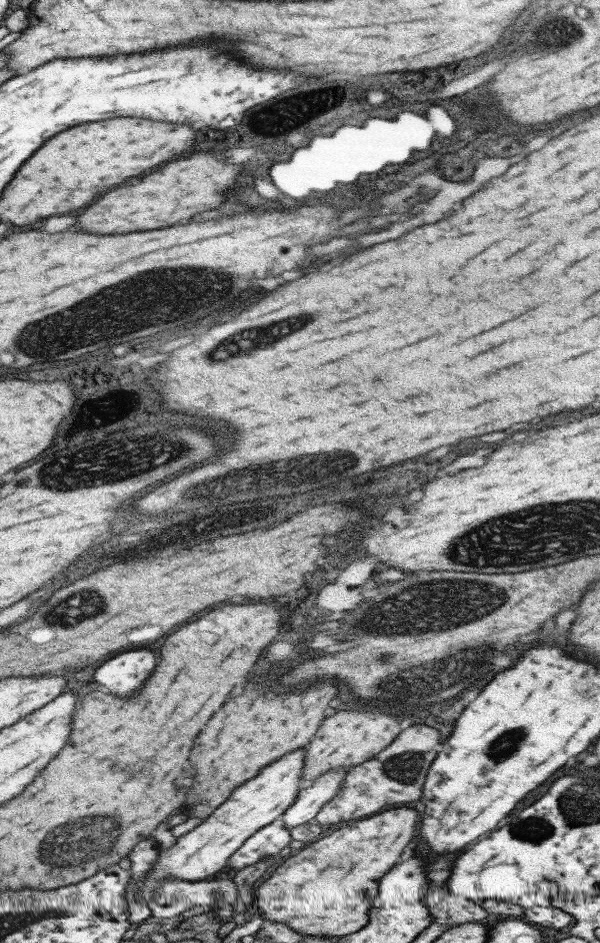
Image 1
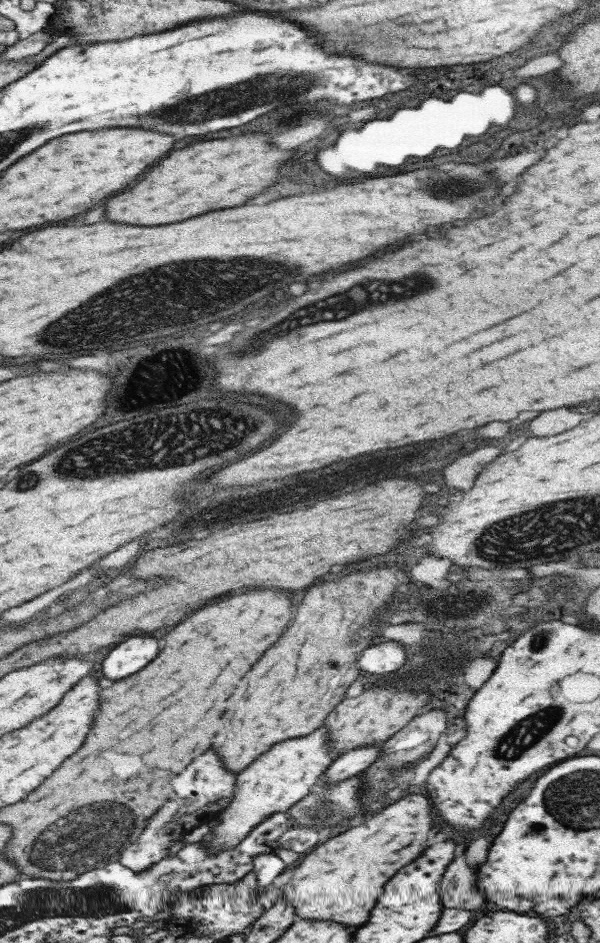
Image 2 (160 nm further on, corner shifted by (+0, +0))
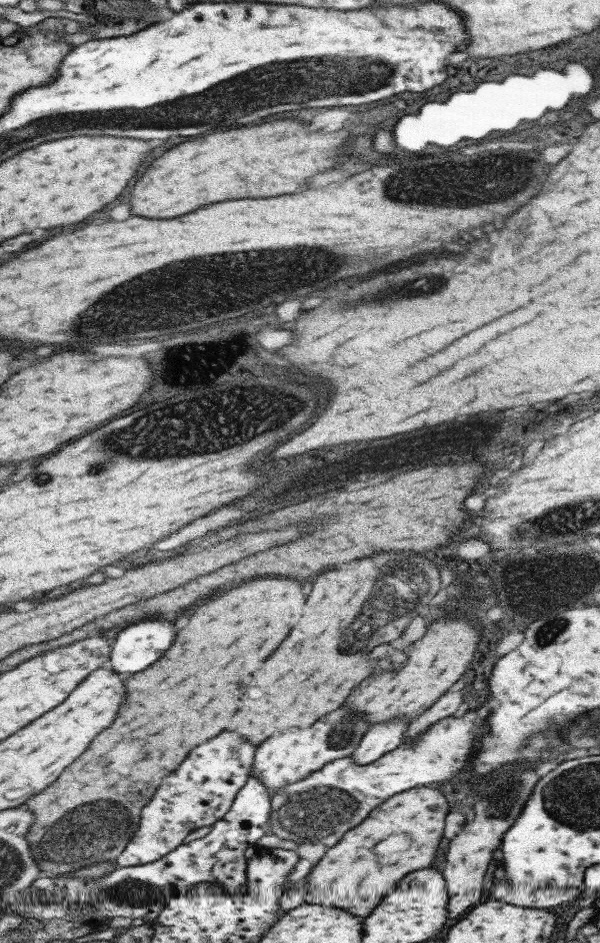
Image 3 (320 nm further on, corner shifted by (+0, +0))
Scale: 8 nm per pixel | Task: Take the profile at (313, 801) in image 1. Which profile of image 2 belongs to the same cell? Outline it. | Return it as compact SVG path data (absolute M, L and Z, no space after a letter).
M381 744L362 746L336 756L318 782L328 787L367 768L376 758Z

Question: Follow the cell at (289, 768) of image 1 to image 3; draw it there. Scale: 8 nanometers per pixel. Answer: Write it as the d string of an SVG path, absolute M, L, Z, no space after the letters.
M339 706L335 712L315 719L311 726L286 728L285 732L279 731L260 742L255 749L249 776L258 778L269 796L287 783L321 769L328 762L350 756L369 727L361 715Z

